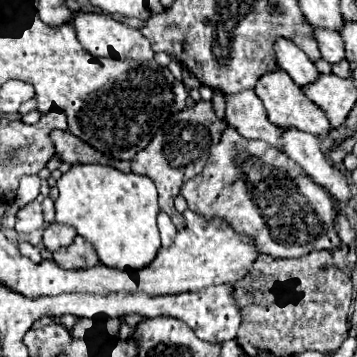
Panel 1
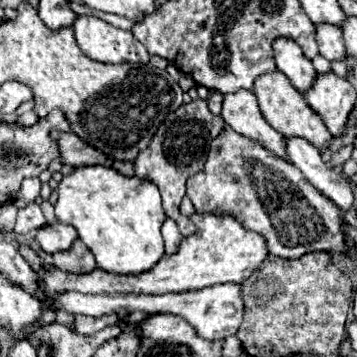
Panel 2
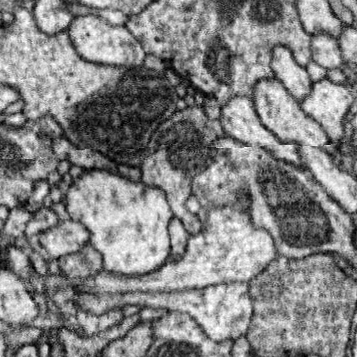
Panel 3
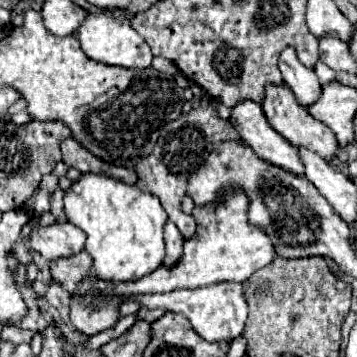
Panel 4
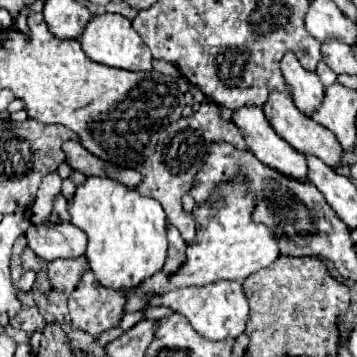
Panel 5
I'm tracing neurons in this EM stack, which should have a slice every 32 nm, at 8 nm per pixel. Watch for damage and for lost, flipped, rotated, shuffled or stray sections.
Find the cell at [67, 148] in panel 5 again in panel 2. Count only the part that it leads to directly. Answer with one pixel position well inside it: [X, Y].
[73, 151]

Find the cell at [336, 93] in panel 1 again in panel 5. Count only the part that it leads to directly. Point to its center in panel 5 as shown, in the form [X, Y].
[340, 105]

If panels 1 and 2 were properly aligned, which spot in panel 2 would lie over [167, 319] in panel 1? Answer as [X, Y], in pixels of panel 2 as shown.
[165, 317]

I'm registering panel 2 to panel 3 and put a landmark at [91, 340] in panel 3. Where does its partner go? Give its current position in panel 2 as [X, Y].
[88, 340]

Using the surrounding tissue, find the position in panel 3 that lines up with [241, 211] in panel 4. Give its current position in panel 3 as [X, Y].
[247, 210]

